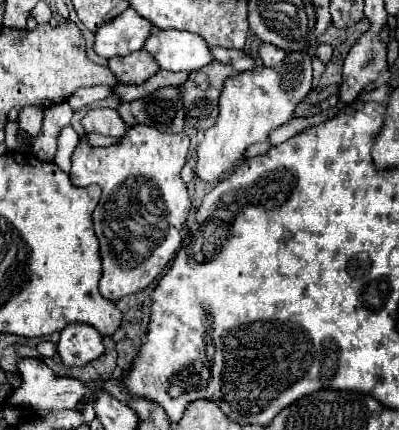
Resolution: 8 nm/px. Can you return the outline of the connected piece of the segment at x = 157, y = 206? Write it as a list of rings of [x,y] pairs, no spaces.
[[[145,124],[133,126],[121,140],[121,144],[99,148],[91,146],[87,134],[79,138],[79,144],[71,156],[71,172],[69,178],[75,186],[99,184],[103,196],[93,212],[95,234],[101,244],[101,260],[103,260],[103,276],[99,282],[99,290],[109,300],[119,300],[127,294],[141,292],[147,288],[171,262],[175,250],[181,244],[181,226],[189,216],[191,200],[187,194],[187,186],[181,180],[179,172],[187,160],[189,150],[189,134],[165,134],[157,132],[157,128],[149,128]]]

